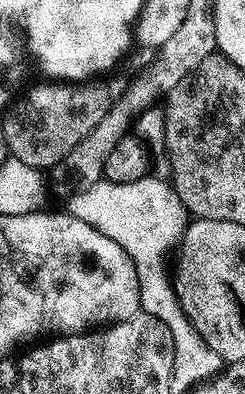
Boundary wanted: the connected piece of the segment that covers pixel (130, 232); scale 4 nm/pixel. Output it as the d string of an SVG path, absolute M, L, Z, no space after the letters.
M106 178L95 184L80 187L65 204L66 211L81 222L85 222L105 238L117 242L121 250L136 268L139 276L139 298L146 315L157 318L171 336L175 347L176 361L192 360L199 368L207 368L213 361L212 350L191 325L190 318L183 313L179 297L175 294L169 270L162 265L167 251L174 249L183 239L183 231L189 223L189 215L178 200L177 194L166 179L144 178L137 182L115 184Z

